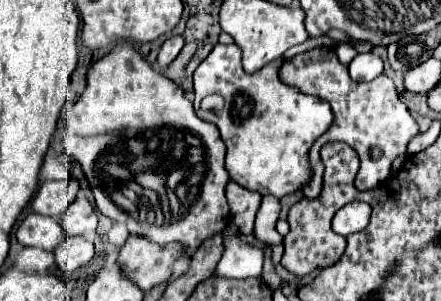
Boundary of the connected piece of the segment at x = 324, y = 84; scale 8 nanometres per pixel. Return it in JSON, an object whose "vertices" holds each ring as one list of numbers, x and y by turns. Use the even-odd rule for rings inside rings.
{"vertices":[[317,48,305,54,297,54,293,58,283,58,283,64,279,68,279,78,285,84,295,86,303,94,311,94,327,100,335,114,333,126,311,148,313,180,303,188,307,198,317,198,321,192,323,166,321,166,319,150,327,142,345,142,353,150,357,150,361,158,361,168,355,178,355,186,359,190,371,190,389,178,393,160,397,156,405,156,409,140,419,134,419,126,415,118,409,114,407,106,401,102,393,80,387,78,385,74,377,76,371,82,351,80,347,66,337,60,335,48]]}

